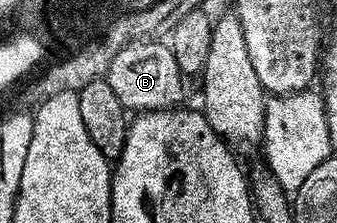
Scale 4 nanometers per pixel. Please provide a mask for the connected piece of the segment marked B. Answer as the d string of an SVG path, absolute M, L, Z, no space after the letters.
M154 38L137 39L124 46L112 59L111 68L104 77L112 86L116 98L134 114L176 108L183 103L182 83L184 77L169 43L157 44Z

